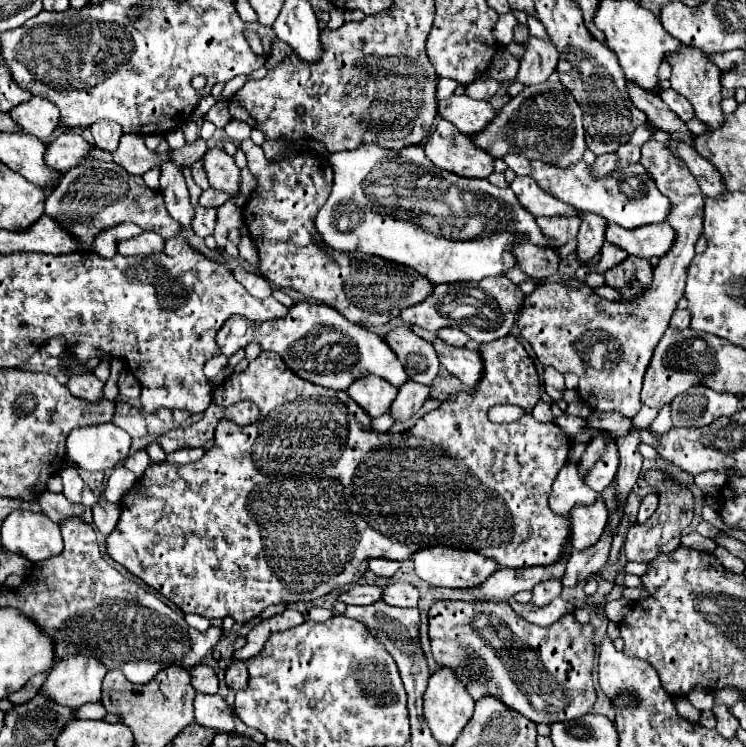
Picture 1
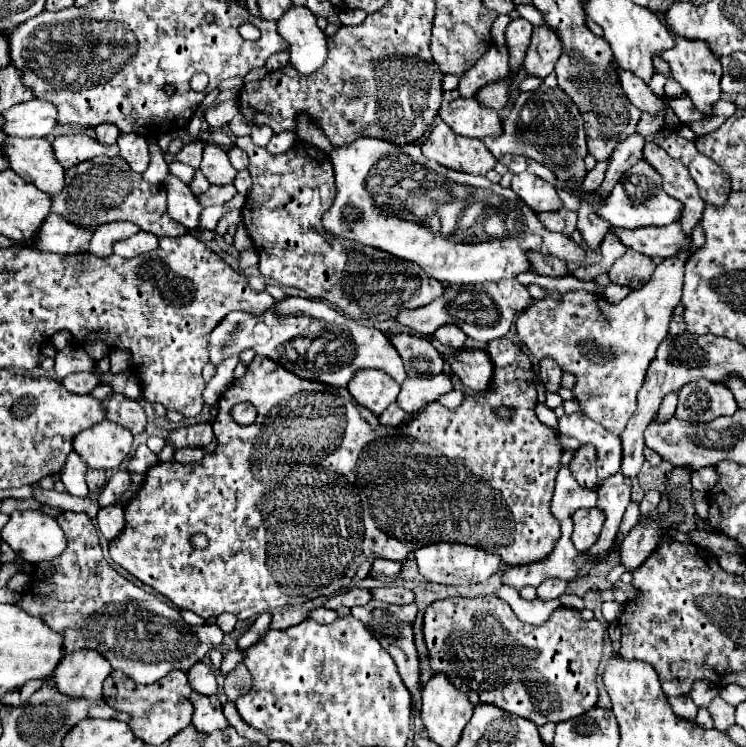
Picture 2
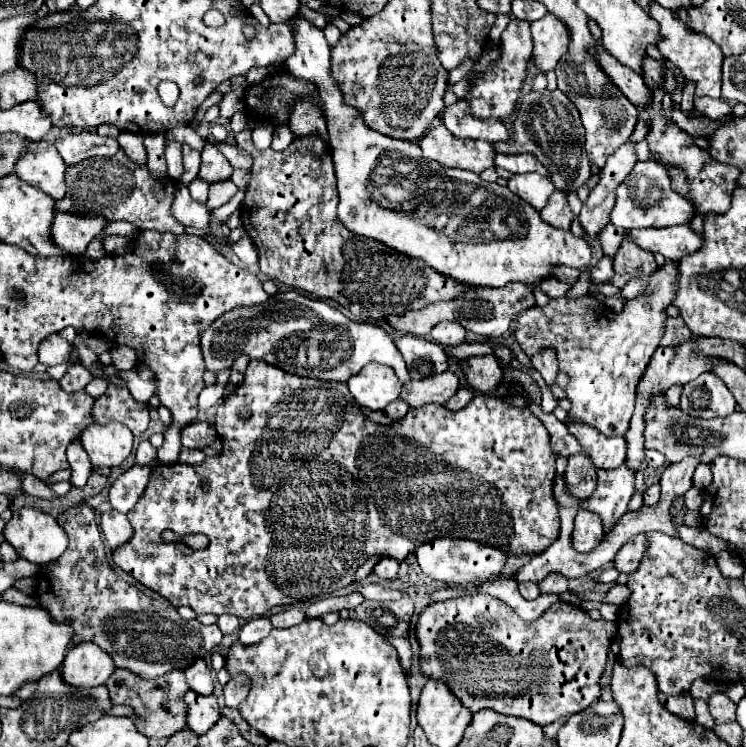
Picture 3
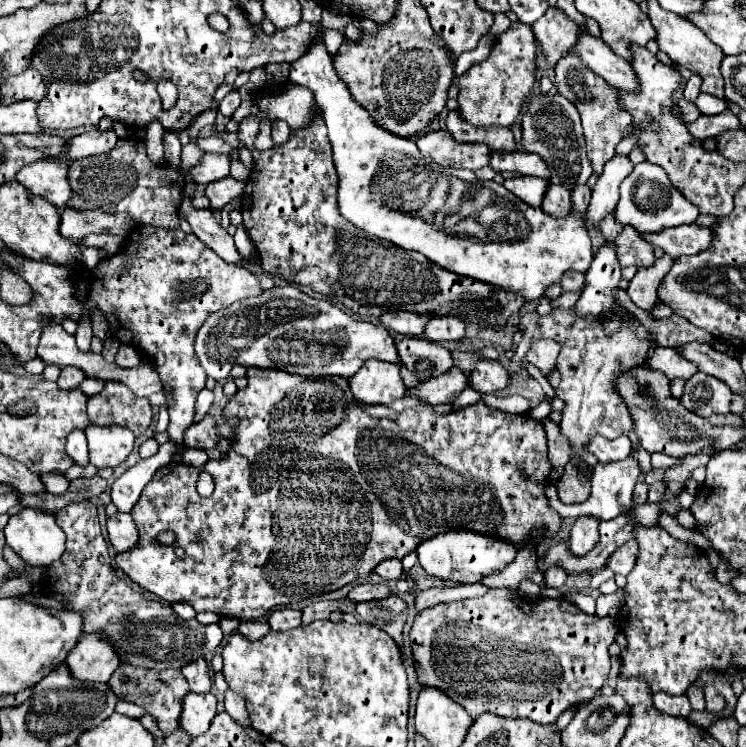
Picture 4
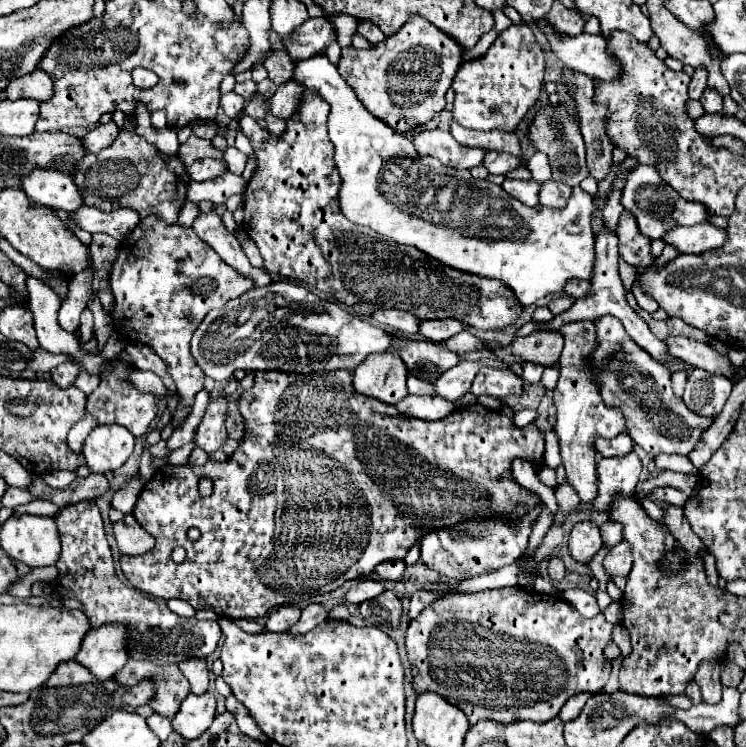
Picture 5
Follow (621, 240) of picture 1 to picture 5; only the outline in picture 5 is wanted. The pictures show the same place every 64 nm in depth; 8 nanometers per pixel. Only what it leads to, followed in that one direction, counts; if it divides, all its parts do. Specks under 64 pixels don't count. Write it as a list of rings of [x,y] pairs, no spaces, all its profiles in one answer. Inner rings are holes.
[[[696,224],[696,226],[678,226],[664,234],[666,244],[676,246],[682,254],[702,254],[716,250],[726,244],[728,232],[726,228],[718,228],[712,224]]]

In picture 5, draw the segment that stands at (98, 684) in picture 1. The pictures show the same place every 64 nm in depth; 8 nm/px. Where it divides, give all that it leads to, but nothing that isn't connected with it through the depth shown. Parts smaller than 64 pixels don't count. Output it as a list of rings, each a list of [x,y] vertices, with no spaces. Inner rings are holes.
[[[104,624],[86,634],[80,652],[76,654],[76,662],[88,668],[96,678],[108,680],[124,668],[128,662],[128,626],[120,628],[120,624]]]

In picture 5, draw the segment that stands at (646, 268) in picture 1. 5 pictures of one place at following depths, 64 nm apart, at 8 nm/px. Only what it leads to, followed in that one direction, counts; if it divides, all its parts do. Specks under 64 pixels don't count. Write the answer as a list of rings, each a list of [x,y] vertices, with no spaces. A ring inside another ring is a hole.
[[[628,212],[620,214],[616,234],[620,238],[620,254],[622,258],[632,264],[632,266],[650,266],[652,264],[652,254],[650,254],[650,240],[640,234],[636,228],[636,220],[628,216]]]

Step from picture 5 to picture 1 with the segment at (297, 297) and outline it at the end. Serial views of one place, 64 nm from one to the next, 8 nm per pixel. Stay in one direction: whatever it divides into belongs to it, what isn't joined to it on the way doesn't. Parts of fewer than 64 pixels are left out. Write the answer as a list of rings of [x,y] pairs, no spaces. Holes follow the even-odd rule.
[[[296,302],[292,308],[288,308],[284,318],[264,320],[258,326],[244,316],[230,316],[216,334],[216,344],[224,356],[232,356],[236,350],[246,348],[250,342],[260,344],[264,352],[276,352],[284,364],[288,364],[288,368],[300,378],[334,390],[346,390],[356,378],[368,374],[376,374],[394,386],[402,386],[408,380],[404,366],[400,360],[396,360],[392,348],[384,344],[382,336],[360,324],[352,324],[340,316],[340,312],[324,304]]]

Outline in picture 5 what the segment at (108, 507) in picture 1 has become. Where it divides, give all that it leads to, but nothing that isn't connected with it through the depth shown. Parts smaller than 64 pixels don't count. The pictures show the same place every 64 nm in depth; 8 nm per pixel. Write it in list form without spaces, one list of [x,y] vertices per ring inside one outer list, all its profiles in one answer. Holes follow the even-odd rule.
[[[126,514],[122,522],[114,524],[114,534],[122,554],[134,554],[134,556],[144,554],[144,552],[150,552],[156,544],[154,536],[148,536],[148,532],[140,528],[140,524],[132,514]]]

